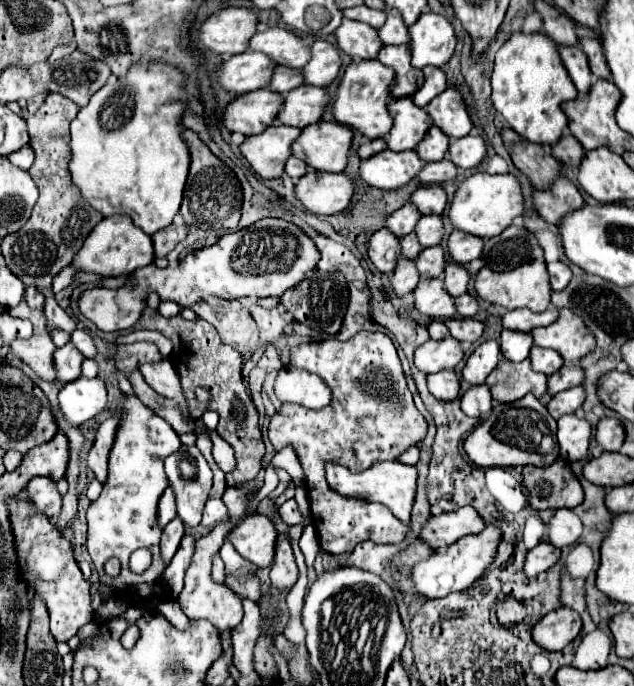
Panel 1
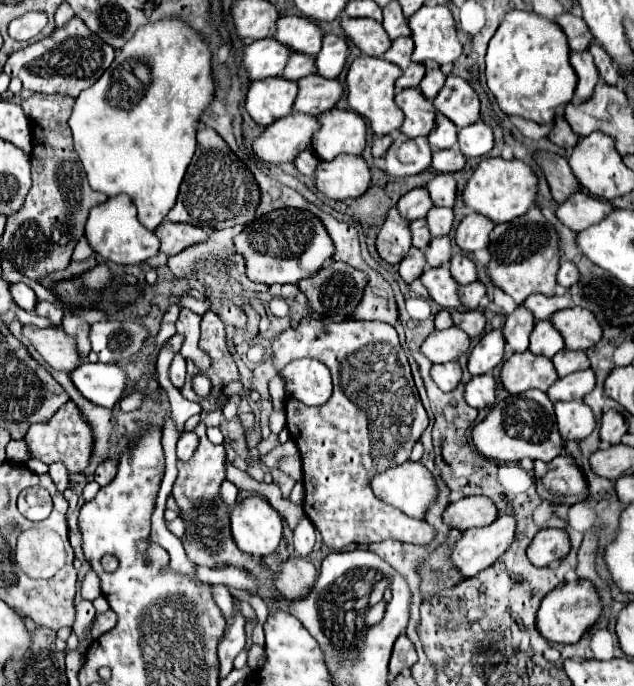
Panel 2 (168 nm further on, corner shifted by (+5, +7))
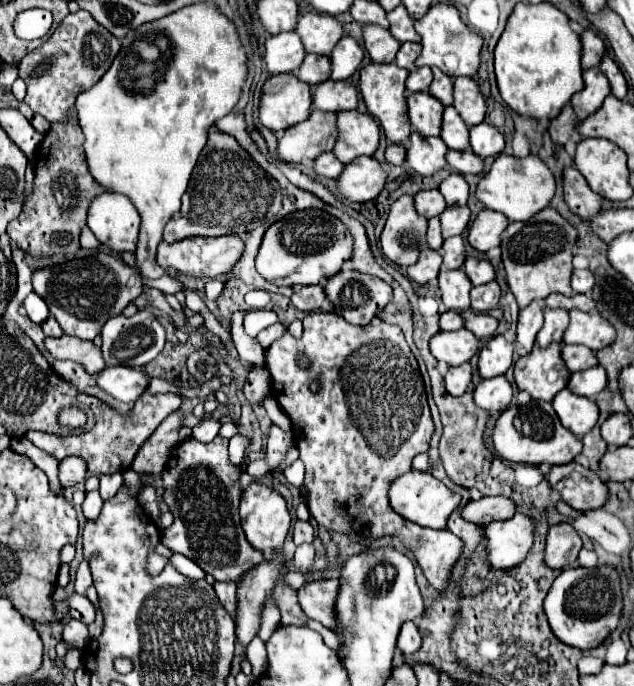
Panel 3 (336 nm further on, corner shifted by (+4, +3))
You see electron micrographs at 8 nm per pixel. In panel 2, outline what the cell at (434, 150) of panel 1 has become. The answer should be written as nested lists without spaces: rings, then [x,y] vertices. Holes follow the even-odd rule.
[[[442,113],[436,115],[436,125],[428,135],[434,149],[450,149],[458,143],[458,127]]]

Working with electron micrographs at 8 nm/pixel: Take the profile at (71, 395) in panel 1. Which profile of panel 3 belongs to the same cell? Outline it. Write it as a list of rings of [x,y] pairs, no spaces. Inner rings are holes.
[[[105,367],[95,375],[95,381],[107,395],[125,403],[135,403],[147,387],[145,371],[131,367]]]

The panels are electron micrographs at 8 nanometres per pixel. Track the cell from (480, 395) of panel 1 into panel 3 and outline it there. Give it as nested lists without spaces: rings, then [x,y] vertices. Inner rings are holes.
[[[505,377],[483,379],[473,391],[475,405],[485,411],[505,411],[511,403],[511,397],[513,389]]]

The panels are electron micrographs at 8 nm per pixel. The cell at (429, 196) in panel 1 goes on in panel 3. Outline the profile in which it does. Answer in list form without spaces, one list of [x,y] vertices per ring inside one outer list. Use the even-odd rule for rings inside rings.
[[[451,173],[451,175],[439,185],[439,191],[441,191],[441,195],[443,195],[445,201],[447,201],[447,207],[465,205],[465,203],[467,203],[467,197],[469,197],[469,185],[467,185],[467,181],[463,179],[463,175],[459,175],[459,173]]]

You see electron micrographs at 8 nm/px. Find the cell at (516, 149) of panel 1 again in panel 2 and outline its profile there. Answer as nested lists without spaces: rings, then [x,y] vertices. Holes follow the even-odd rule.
[[[538,153],[538,163],[546,173],[552,197],[558,203],[564,203],[570,195],[580,191],[580,183],[574,177],[568,161],[560,155],[552,155],[552,153]]]

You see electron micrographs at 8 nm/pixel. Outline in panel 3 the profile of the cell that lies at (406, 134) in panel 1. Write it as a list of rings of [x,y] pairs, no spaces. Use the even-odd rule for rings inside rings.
[[[423,91],[411,93],[407,97],[407,107],[413,131],[417,131],[421,137],[433,137],[441,133],[441,115],[445,107],[435,97]]]

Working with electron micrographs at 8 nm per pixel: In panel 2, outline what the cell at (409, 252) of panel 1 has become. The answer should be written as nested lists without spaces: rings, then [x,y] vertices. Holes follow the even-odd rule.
[[[426,219],[412,221],[410,229],[412,229],[412,245],[418,247],[418,249],[426,249],[430,239],[432,239],[432,235],[428,231],[428,225],[426,225]]]

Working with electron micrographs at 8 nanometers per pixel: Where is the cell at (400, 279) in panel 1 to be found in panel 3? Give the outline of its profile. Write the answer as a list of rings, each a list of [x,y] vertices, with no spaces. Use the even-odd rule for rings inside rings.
[[[423,249],[423,253],[419,255],[419,261],[415,265],[409,265],[405,273],[411,281],[425,285],[439,275],[439,267],[441,267],[441,255],[433,249]]]

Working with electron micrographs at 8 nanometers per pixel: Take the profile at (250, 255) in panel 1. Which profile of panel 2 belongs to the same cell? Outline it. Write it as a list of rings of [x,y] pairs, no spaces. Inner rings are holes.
[[[276,209],[250,223],[236,239],[236,251],[242,255],[246,275],[256,283],[298,283],[316,275],[334,255],[334,243],[324,223],[304,209]]]

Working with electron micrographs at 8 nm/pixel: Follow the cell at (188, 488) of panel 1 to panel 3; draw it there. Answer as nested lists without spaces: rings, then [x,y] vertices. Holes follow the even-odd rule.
[[[203,419],[199,421],[195,427],[193,427],[193,439],[195,441],[203,441],[203,443],[209,443],[217,437],[217,431],[219,431],[221,423],[219,419]]]

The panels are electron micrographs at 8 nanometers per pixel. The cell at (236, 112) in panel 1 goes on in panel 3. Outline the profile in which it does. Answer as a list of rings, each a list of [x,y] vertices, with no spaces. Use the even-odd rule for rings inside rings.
[[[273,75],[263,85],[259,121],[271,131],[283,131],[309,117],[311,87],[295,75]]]

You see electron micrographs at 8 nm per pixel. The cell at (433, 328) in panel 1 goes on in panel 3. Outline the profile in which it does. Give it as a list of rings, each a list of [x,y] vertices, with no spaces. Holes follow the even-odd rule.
[[[445,311],[441,313],[441,329],[443,331],[455,331],[463,327],[463,319],[457,311]]]

